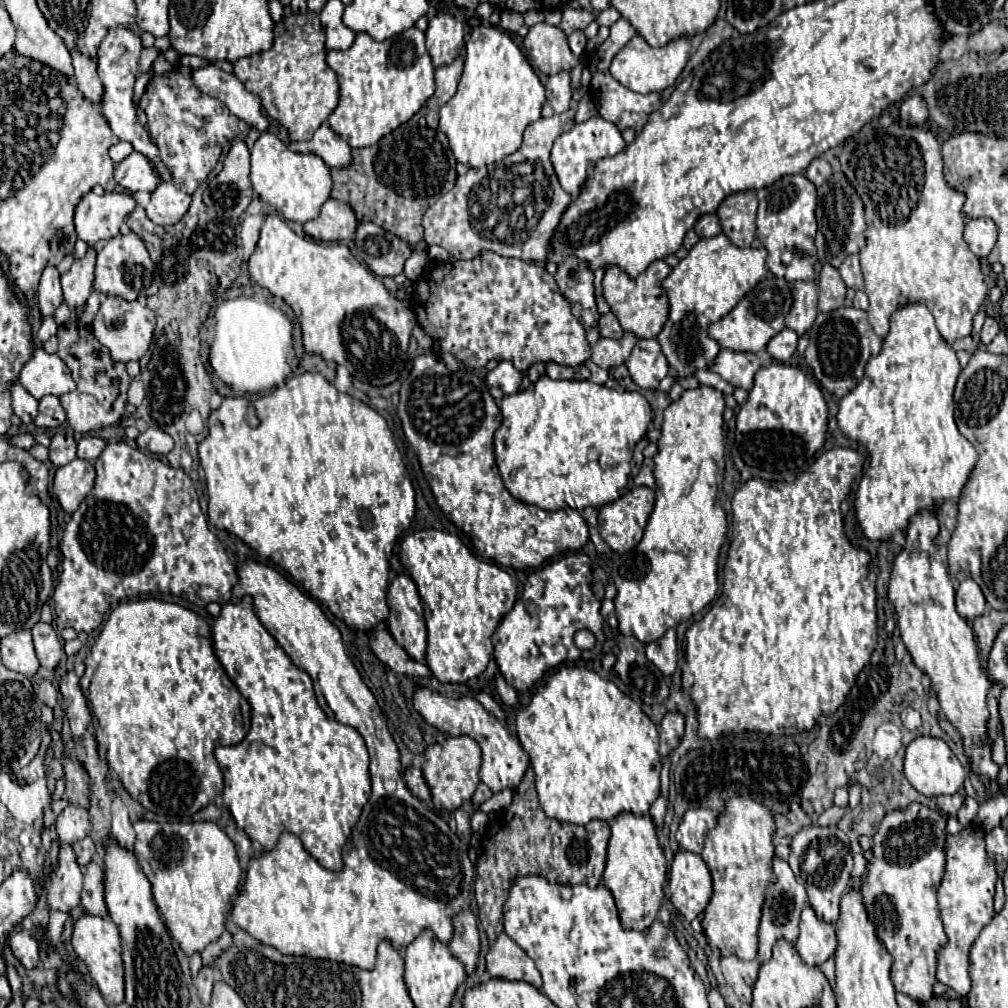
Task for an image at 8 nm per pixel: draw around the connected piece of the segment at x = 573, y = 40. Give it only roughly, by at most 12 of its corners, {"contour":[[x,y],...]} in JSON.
{"contour":[[575,31],[569,35],[571,51],[581,57],[585,49],[585,33]]}

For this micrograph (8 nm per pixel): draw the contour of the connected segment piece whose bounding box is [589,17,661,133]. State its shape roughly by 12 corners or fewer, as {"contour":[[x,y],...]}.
{"contour":[[627,19],[611,25],[591,57],[591,95],[599,115],[641,133],[661,107],[659,93],[635,93],[609,73],[635,35]]}

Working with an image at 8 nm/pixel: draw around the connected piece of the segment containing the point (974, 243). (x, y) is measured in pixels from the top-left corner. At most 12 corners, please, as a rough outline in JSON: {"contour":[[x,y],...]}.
{"contour":[[969,219],[963,233],[977,257],[987,257],[997,241],[991,219]]}

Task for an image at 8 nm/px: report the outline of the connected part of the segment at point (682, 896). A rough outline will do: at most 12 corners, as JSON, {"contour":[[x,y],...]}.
{"contour":[[677,851],[669,897],[693,921],[707,907],[711,873],[701,855]]}

